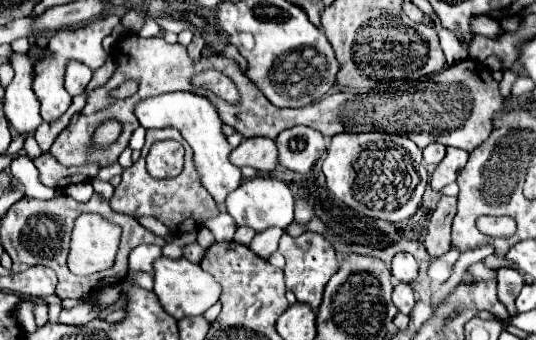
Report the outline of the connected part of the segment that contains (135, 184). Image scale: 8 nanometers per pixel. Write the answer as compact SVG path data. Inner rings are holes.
M163 128L163 130L147 130L147 138L145 138L145 146L141 150L141 158L123 172L121 176L121 184L115 188L113 198L110 200L110 207L113 212L121 212L133 218L141 218L141 216L153 216L157 220L161 220L165 226L169 226L175 234L183 234L183 232L191 232L197 230L199 224L217 212L217 204L213 200L213 196L201 186L197 170L193 166L193 151L191 146L183 138L175 128ZM171 138L181 142L185 146L185 170L169 180L155 180L153 176L149 176L149 172L145 170L145 156L151 148L153 142L157 140L165 140Z

